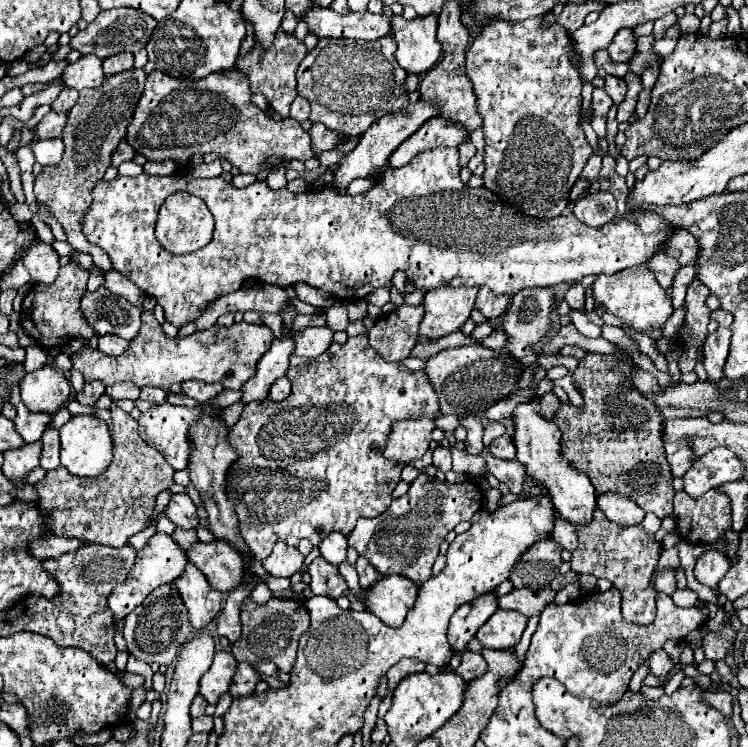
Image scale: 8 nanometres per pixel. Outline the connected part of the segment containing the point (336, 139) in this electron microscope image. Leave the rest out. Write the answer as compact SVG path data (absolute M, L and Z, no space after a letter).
M313 124L311 128L311 146L317 154L325 152L325 150L333 150L335 146L343 144L347 140L347 136L339 136L335 130L325 128L323 124Z

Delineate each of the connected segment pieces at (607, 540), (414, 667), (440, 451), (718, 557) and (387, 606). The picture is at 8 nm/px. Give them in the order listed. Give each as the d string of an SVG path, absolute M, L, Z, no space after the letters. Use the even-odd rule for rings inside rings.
M595 510L591 524L579 524L575 528L579 544L573 550L571 572L593 574L595 578L607 578L623 596L623 618L633 624L651 624L655 620L655 596L657 590L651 584L663 546L655 536L647 534L641 524L617 526L607 520L601 510Z
M403 658L399 660L395 666L389 668L387 672L387 680L389 680L389 690L393 692L395 686L409 674L415 674L415 672L425 672L425 664L415 660L415 658Z
M437 446L437 448L433 450L433 464L435 464L439 470L449 472L449 470L451 470L451 452L449 452L449 448Z
M711 550L711 552L705 552L697 558L693 574L695 574L697 582L701 582L709 588L715 588L719 584L719 580L727 574L729 568L731 568L729 558L723 552Z
M383 576L371 588L365 588L365 594L361 594L359 600L365 604L365 610L387 626L399 626L403 624L407 610L413 608L417 590L417 584L403 576Z

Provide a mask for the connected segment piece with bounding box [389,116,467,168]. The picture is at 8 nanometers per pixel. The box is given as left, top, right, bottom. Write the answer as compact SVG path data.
M431 118L427 120L413 136L409 136L395 152L389 156L389 166L399 168L405 166L415 154L435 148L435 146L459 146L467 140L467 132L461 124L455 124L447 118Z

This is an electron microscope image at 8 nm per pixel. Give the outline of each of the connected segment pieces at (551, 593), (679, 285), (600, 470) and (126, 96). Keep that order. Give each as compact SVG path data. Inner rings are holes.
M521 588L521 590L511 590L505 596L499 596L497 604L503 610L517 610L527 618L531 618L535 614L541 614L543 608L553 602L553 598L555 598L555 590L551 588L539 588L537 592L529 588Z
M681 266L679 272L675 274L675 282L673 282L673 294L671 294L671 300L673 300L673 312L677 308L681 308L681 304L685 302L685 290L687 286L691 284L691 280L697 278L697 272L693 266Z
M587 352L579 362L573 382L581 386L585 406L581 410L571 404L563 404L553 422L561 430L563 456L583 470L597 494L619 492L635 500L645 512L653 512L657 518L665 518L673 512L673 476L665 460L663 448L663 424L659 410L629 382L635 362L623 354L623 360L615 360L605 354Z
M133 68L127 72L119 72L113 76L107 76L105 82L99 88L87 88L79 92L77 104L69 110L67 126L63 128L63 142L65 152L59 164L45 166L43 172L35 178L35 196L39 202L47 204L57 218L57 222L63 226L67 234L67 242L81 252L89 252L93 256L93 263L99 270L107 272L112 270L109 256L101 250L89 244L81 232L85 210L91 204L91 190L93 186L103 178L105 170L111 164L111 152L119 146L119 142L125 140L127 126L131 122L131 116L135 112L135 106L143 94L147 74L143 68Z

